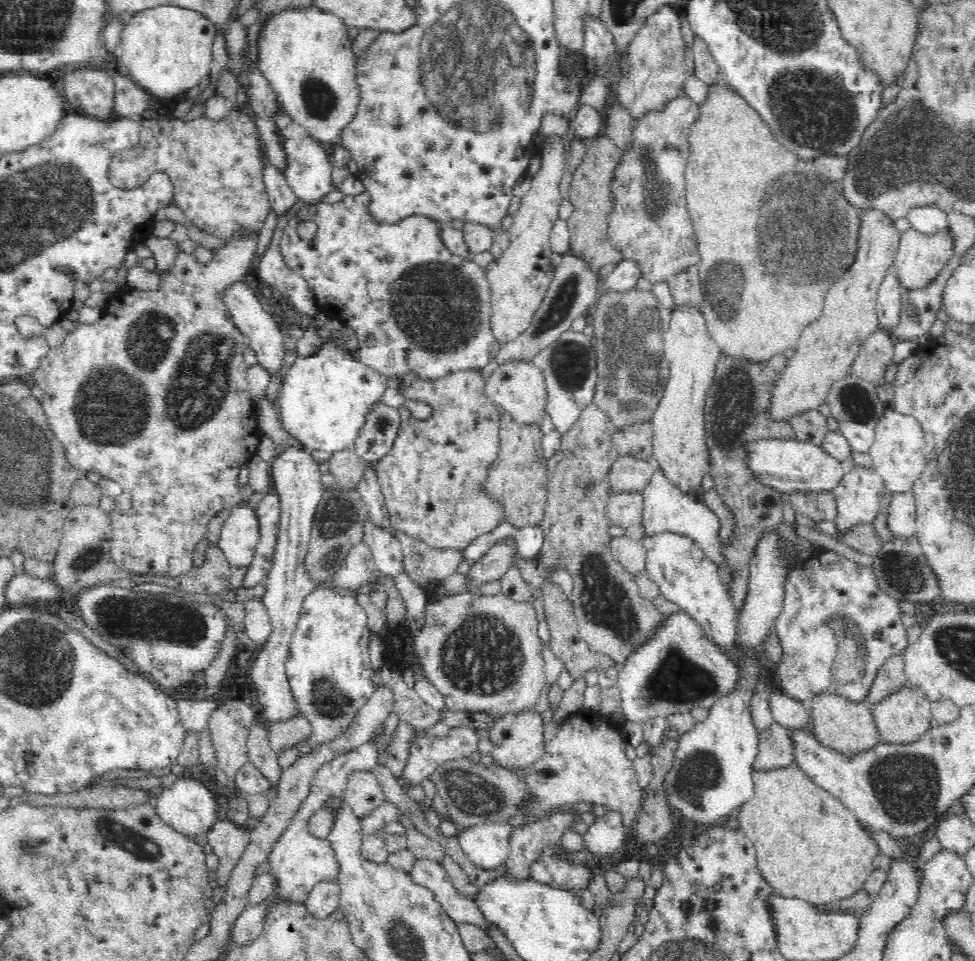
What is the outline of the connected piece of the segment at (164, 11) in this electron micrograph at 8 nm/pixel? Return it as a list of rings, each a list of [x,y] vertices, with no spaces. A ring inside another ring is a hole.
[[[163,3],[134,13],[121,32],[118,48],[112,53],[118,57],[126,75],[149,94],[179,98],[192,93],[200,79],[211,74],[216,31],[217,25],[206,14]]]

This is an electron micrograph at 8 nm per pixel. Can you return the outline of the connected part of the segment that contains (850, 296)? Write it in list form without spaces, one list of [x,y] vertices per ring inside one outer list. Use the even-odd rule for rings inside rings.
[[[862,207],[859,209],[859,227],[857,232],[857,247],[854,260],[848,271],[840,273],[828,290],[826,304],[822,310],[822,316],[808,324],[798,340],[798,348],[795,354],[786,361],[783,372],[772,387],[772,417],[776,419],[790,418],[798,411],[816,408],[827,400],[827,392],[830,386],[837,380],[845,378],[849,371],[851,362],[859,353],[859,346],[879,328],[877,317],[877,298],[880,284],[887,275],[893,272],[892,266],[898,255],[901,232],[896,228],[896,218],[891,217],[886,211],[878,207]]]

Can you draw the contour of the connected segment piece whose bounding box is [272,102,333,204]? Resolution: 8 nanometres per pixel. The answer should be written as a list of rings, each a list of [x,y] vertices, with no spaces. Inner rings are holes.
[[[280,102],[274,106],[272,125],[274,125],[275,141],[283,154],[281,171],[284,178],[296,193],[297,198],[305,200],[309,204],[320,200],[324,194],[332,190],[333,167],[331,166],[331,155],[326,154],[326,150],[322,147],[319,140],[310,136],[308,131],[294,122]]]

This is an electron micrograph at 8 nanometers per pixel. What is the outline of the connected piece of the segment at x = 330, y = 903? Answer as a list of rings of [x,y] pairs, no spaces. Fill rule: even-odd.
[[[330,879],[319,880],[308,892],[303,907],[317,919],[326,918],[338,908],[339,895]]]

